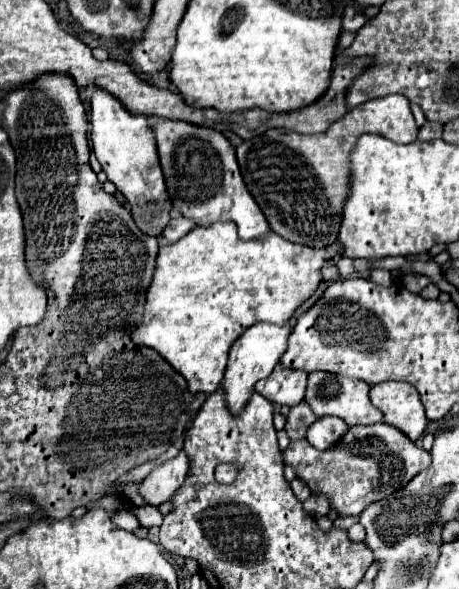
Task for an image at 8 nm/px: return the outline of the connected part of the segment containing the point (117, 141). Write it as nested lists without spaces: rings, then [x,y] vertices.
[[[92,89],[92,149],[108,175],[108,181],[126,197],[132,205],[132,219],[136,227],[152,237],[160,237],[166,223],[170,221],[170,195],[166,195],[166,183],[162,179],[162,167],[154,143],[154,133],[142,115],[132,115],[122,107],[110,93]]]

